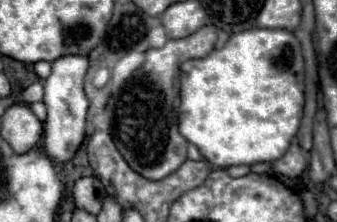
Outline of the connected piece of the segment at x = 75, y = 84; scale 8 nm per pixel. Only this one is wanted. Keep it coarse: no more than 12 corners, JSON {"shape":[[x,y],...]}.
{"shape":[[66,55],[44,81],[46,155],[86,137],[88,57]]}

